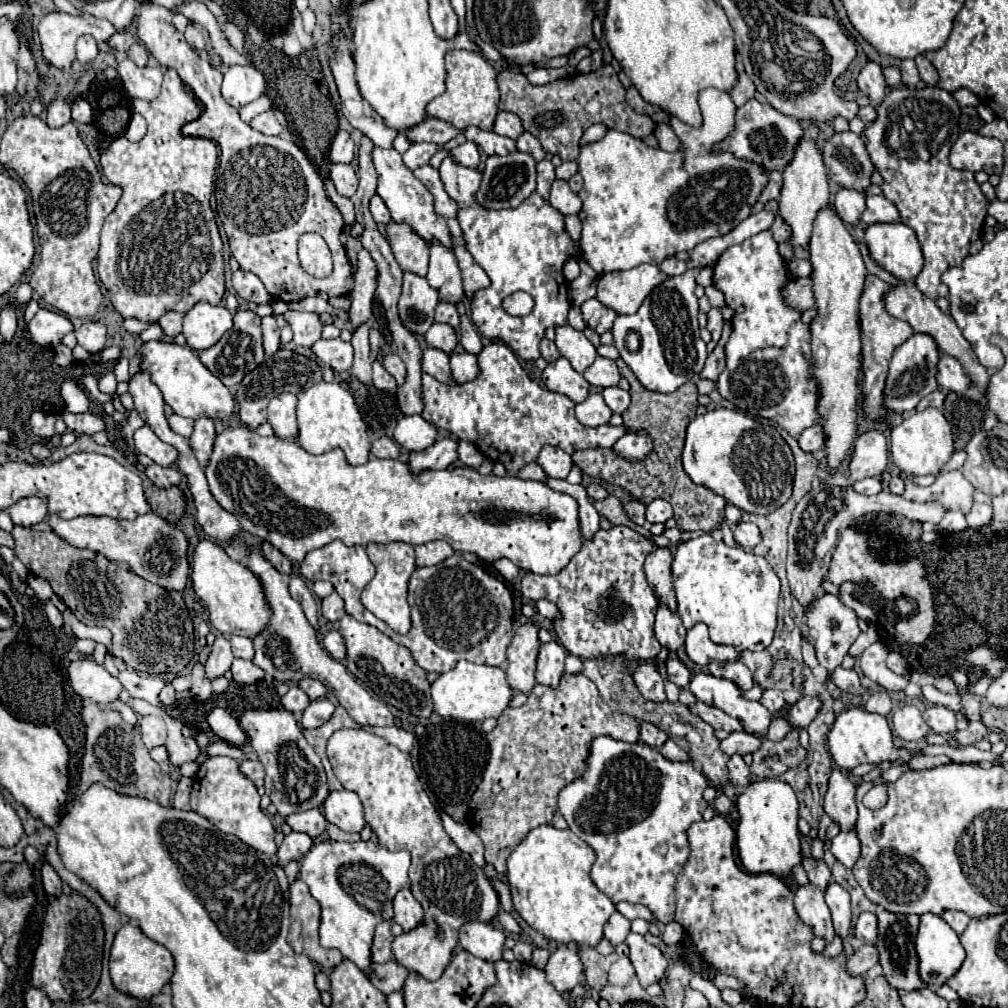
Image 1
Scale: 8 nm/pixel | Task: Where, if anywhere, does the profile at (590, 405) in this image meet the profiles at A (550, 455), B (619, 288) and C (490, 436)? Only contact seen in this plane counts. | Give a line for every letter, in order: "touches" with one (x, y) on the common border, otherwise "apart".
A: apart
B: apart
C: touches (586, 424)

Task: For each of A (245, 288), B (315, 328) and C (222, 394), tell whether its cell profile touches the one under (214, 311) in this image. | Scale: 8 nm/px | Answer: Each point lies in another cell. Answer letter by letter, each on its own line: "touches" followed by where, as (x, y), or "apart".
A: apart
B: apart
C: touches (191, 348)

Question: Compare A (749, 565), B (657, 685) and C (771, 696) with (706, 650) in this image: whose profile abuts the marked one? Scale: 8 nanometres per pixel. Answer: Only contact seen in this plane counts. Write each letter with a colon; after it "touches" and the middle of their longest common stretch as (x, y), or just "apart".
A: touches (711, 639)
B: apart
C: apart

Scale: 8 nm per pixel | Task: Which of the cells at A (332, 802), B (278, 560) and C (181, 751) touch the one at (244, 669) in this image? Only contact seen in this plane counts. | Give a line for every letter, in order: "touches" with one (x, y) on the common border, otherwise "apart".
A: apart
B: apart
C: apart

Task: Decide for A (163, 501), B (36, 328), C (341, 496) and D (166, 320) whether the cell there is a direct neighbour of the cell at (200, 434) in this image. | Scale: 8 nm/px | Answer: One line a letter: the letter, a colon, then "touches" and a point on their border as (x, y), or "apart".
A: apart
B: apart
C: touches (211, 451)
D: apart

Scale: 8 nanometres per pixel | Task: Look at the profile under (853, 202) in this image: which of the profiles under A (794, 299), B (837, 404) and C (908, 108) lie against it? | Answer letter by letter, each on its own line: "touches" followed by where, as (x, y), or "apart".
A: apart
B: touches (837, 214)
C: apart

